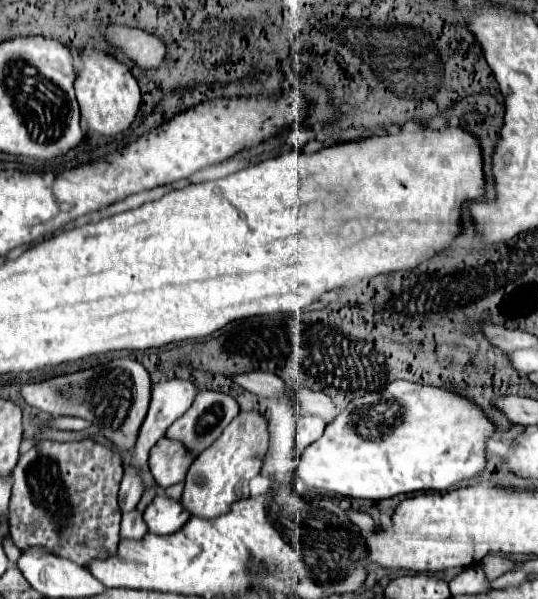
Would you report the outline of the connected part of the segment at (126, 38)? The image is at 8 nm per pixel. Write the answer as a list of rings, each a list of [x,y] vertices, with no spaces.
[[[108,26],[104,30],[106,40],[122,50],[130,60],[134,60],[140,68],[156,68],[166,52],[164,44],[158,38],[152,38],[150,34],[144,34],[144,30],[132,30],[126,26]]]

